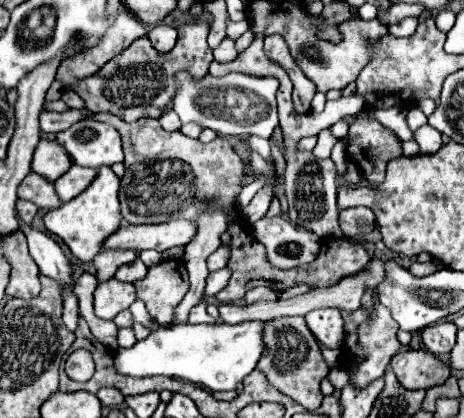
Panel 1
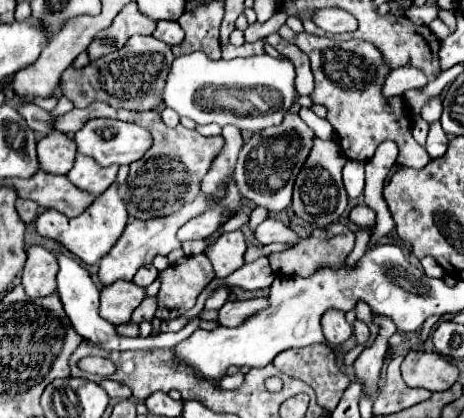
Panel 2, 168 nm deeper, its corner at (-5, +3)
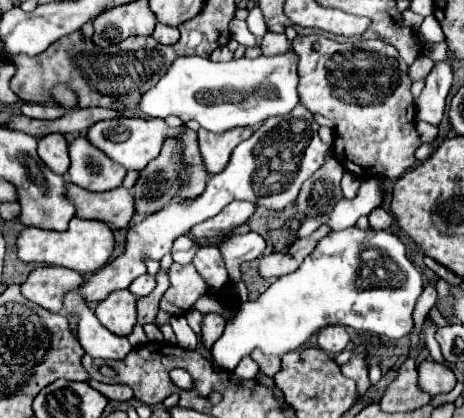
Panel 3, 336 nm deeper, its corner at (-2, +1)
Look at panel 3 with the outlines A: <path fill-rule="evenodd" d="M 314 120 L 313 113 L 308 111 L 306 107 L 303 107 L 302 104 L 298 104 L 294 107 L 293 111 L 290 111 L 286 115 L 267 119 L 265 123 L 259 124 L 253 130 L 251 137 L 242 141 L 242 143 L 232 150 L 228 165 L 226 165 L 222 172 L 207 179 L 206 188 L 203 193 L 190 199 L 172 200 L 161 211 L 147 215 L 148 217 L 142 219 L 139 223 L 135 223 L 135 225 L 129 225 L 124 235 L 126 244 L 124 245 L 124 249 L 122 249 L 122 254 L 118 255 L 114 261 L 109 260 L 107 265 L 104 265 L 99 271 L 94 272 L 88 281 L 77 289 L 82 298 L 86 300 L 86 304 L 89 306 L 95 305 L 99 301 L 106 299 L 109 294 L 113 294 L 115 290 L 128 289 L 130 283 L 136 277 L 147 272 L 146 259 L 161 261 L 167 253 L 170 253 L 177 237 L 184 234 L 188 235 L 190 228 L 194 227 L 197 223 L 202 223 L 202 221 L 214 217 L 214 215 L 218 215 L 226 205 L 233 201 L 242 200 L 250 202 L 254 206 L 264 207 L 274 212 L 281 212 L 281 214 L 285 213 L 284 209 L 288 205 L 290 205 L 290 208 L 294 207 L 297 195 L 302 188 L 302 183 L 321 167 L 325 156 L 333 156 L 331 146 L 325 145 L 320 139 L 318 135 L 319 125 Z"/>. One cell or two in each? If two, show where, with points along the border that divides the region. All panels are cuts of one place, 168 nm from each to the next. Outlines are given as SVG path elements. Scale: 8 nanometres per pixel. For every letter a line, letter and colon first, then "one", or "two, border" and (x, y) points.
A: one

